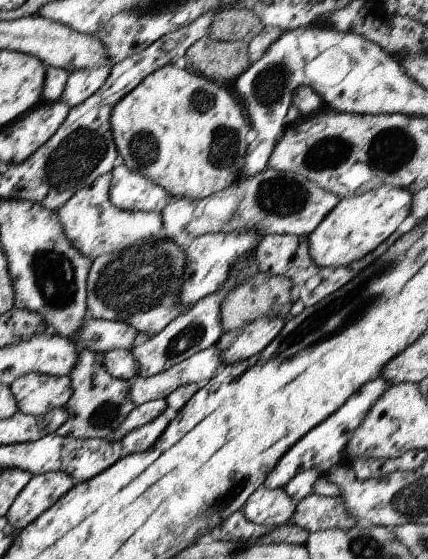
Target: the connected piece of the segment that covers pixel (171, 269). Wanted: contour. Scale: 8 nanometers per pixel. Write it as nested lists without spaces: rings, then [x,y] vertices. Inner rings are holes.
[[[154,238],[142,241],[144,244],[122,251],[122,249],[109,254],[98,256],[89,269],[87,279],[87,311],[89,317],[102,318],[112,321],[129,323],[137,333],[146,333],[153,336],[162,331],[175,317],[183,314],[189,307],[177,301],[181,283],[185,280],[185,250],[180,250],[176,242],[164,238],[154,241]]]

